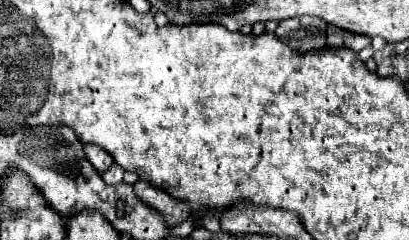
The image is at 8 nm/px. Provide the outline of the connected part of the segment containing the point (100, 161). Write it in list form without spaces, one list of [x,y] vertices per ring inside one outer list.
[[[84,145],[84,151],[86,151],[86,157],[88,161],[96,167],[98,173],[104,173],[106,169],[110,169],[110,165],[114,163],[112,161],[112,155],[108,155],[104,149],[100,147],[94,147],[94,145]]]

